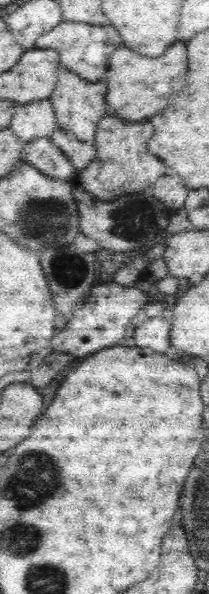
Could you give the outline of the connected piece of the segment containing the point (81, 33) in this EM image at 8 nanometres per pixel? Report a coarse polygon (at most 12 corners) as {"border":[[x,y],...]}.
{"border":[[64,20],[37,39],[83,80],[103,80],[123,40],[113,26]]}

